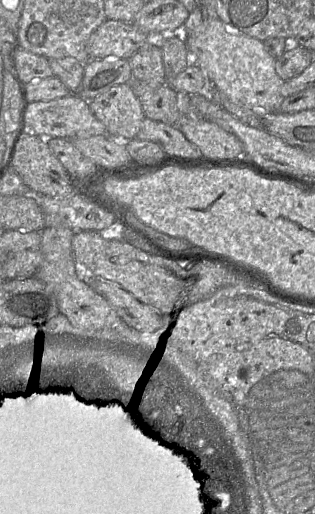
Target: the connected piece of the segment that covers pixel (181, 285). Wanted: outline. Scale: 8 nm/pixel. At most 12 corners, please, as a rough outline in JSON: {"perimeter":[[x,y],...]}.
{"perimeter":[[74,231],[86,276],[160,311],[248,282],[219,264],[167,259]]}

